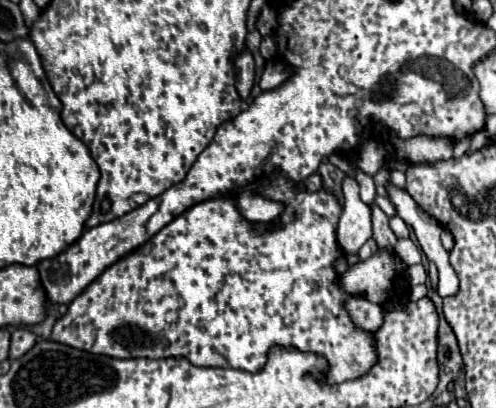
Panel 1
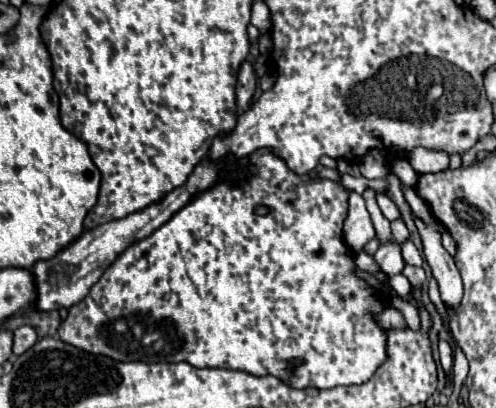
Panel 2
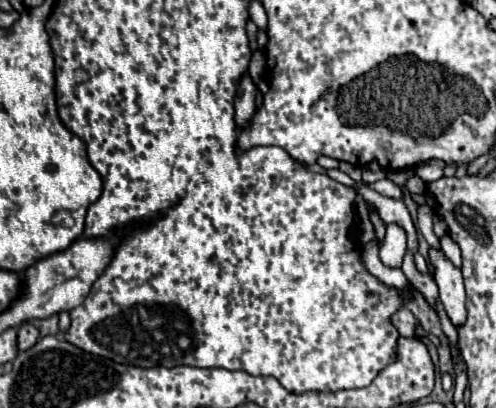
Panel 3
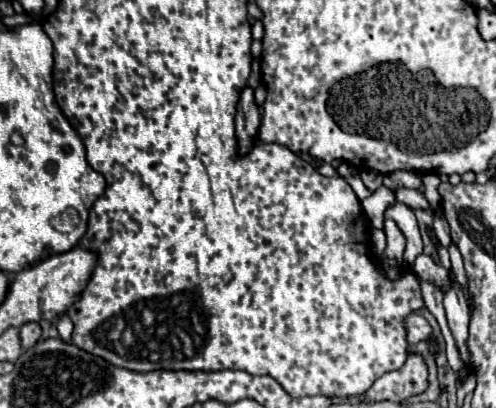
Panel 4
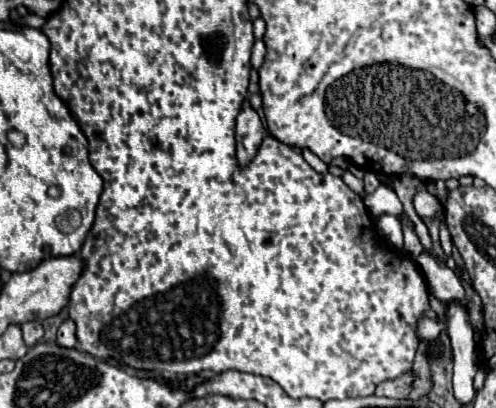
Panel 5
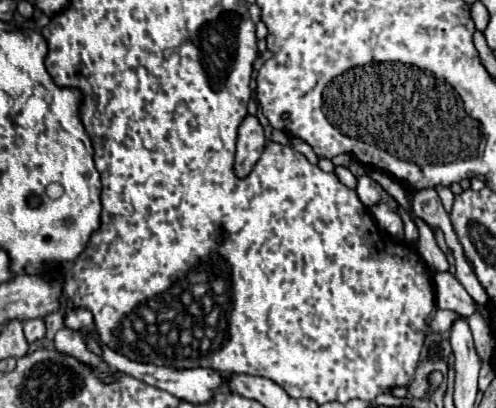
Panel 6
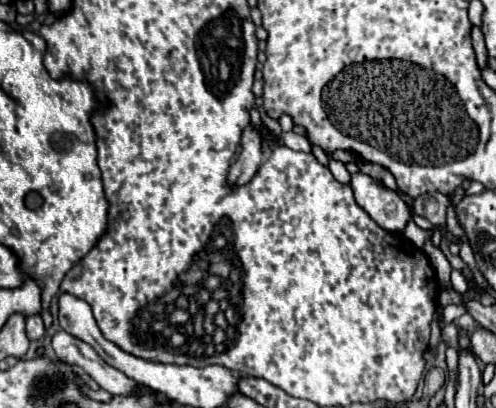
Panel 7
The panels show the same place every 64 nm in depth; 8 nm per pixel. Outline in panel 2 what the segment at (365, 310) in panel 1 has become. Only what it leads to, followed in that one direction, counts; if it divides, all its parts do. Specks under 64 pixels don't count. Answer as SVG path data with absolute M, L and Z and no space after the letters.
M388 308L380 316L376 316L382 328L406 328L406 320L398 308Z

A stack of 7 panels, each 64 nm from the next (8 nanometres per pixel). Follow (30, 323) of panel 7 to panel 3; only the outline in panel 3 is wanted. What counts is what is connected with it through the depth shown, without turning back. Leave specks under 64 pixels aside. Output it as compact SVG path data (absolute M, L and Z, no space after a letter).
M22 324L18 328L18 348L20 350L28 350L32 348L32 344L36 344L36 340L40 338L40 332L34 324Z

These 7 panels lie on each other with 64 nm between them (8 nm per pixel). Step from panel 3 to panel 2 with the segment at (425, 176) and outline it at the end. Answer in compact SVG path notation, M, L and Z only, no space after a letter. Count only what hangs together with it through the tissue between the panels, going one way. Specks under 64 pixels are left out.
M416 148L414 152L410 152L408 160L418 174L438 174L438 172L446 170L448 162L450 162L446 152L432 152L432 150L424 150L424 148Z

